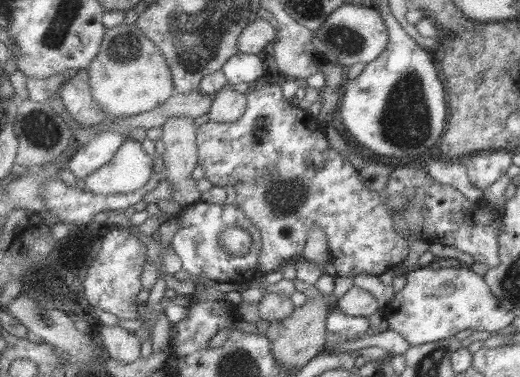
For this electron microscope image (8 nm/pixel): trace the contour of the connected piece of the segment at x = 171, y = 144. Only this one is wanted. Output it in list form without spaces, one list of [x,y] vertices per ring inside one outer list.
[[[174,117],[163,127],[162,138],[166,141],[167,150],[164,163],[167,171],[167,179],[174,191],[170,200],[175,200],[182,208],[203,201],[203,193],[199,190],[199,182],[192,178],[194,170],[200,165],[199,132],[201,125],[194,117]]]

